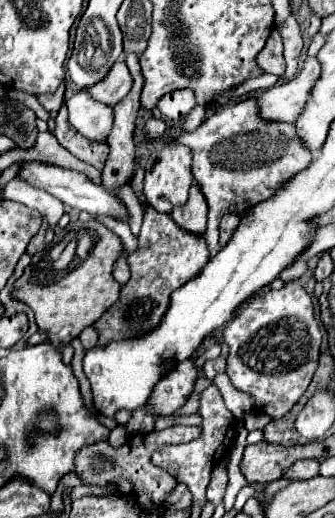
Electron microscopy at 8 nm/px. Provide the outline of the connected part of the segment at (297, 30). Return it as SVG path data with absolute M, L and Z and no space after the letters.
M289 17L289 27L283 27L281 35L283 35L283 45L285 45L285 71L283 71L281 79L293 79L295 71L297 71L299 53L303 49L301 27L295 21L295 17Z

